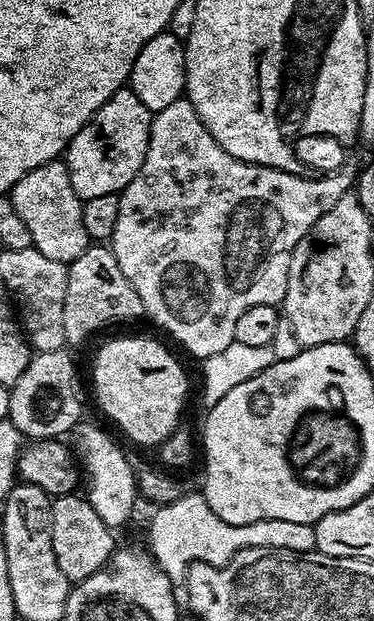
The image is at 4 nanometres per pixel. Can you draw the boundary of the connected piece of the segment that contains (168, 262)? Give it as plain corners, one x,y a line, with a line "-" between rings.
183,96
177,98
168,108
157,111
150,124
150,139
148,152
144,156
144,164
140,172
120,191
120,216
116,216
116,228
108,240
110,251
116,256
116,264
120,264
120,272
128,276
128,284
136,288
142,301
145,317
150,317
162,330
167,330
184,349
195,354
198,360
208,356
216,356
216,352
224,352
228,344
232,344
236,336
236,320
248,312
248,308
256,308
256,304
278,306
284,300
288,288
288,272
290,261
294,255
296,244
304,240
304,236
320,220
328,208
332,208
345,194
351,193
356,182
356,166
353,161
345,161
334,173
325,176
312,176
314,178
301,178
290,170
277,170
271,166
251,166
245,162
236,161
230,153
208,132
208,128
200,120
196,108
190,99

